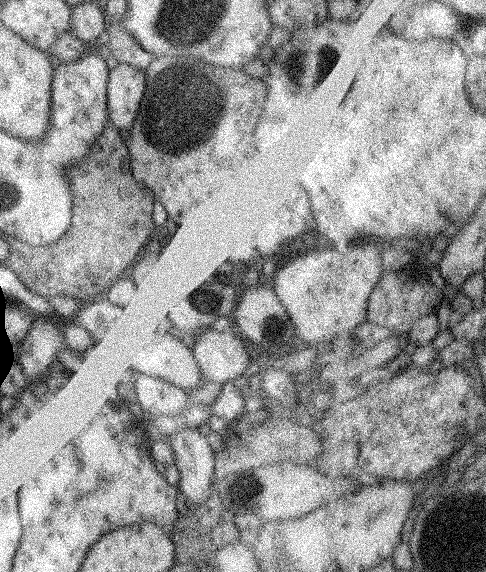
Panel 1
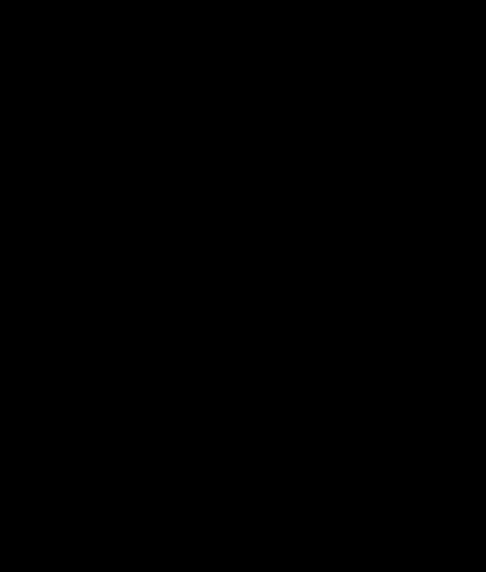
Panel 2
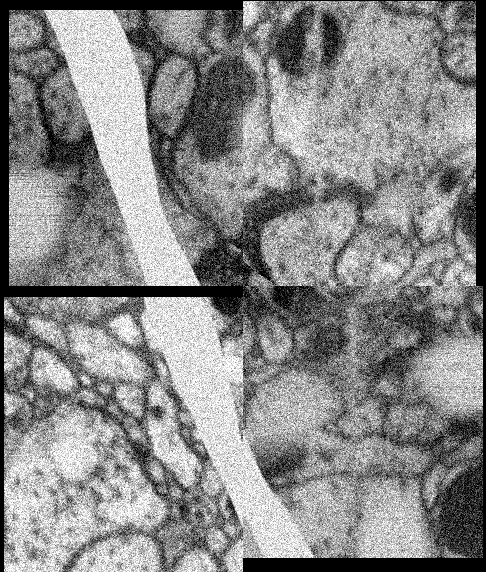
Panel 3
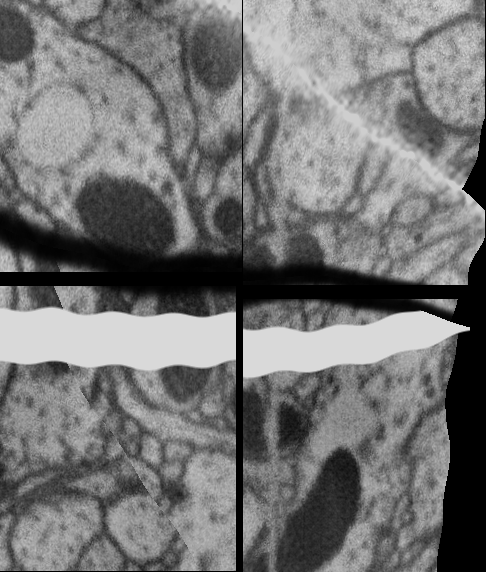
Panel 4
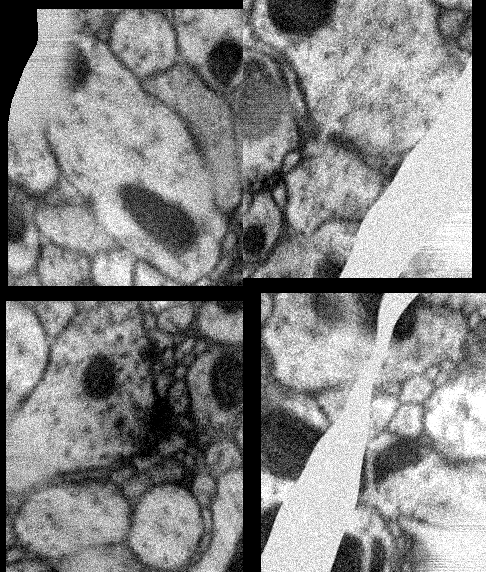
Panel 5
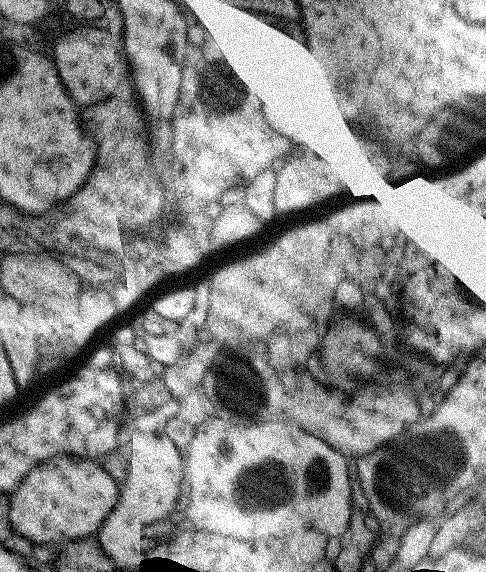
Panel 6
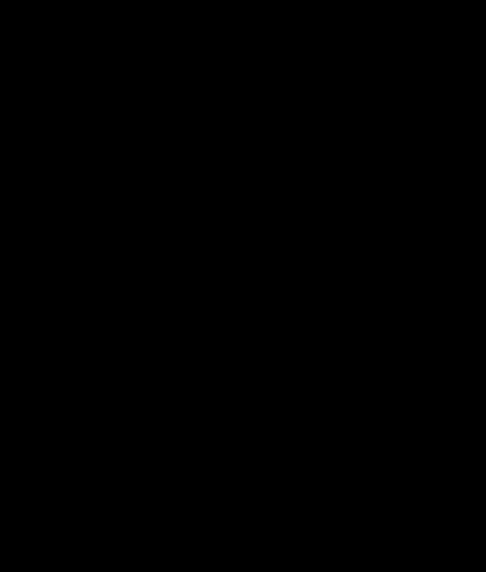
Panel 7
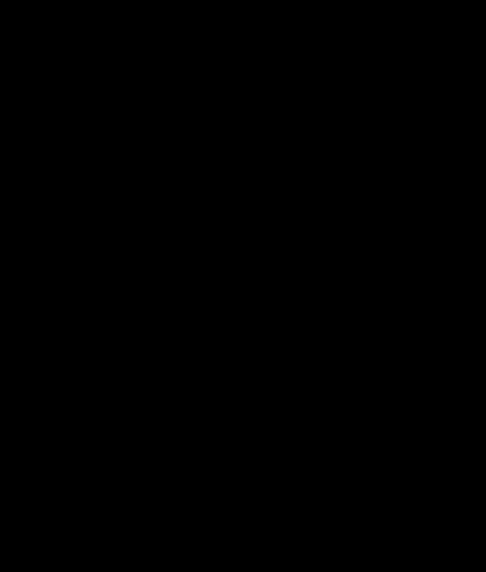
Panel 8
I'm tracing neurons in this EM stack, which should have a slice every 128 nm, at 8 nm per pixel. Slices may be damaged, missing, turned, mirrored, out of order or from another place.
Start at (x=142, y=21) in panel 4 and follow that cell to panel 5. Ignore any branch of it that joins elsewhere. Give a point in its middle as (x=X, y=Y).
(x=210, y=117)

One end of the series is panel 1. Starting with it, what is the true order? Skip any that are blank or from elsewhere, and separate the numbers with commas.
1, 3, 6, 5, 4

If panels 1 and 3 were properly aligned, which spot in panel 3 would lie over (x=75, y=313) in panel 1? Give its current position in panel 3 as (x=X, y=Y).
(x=77, y=351)

